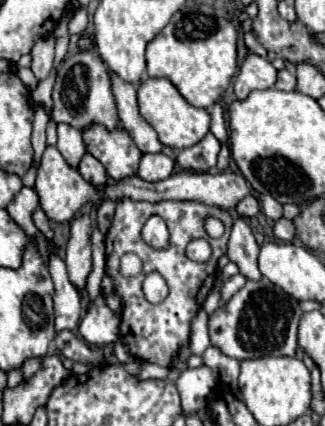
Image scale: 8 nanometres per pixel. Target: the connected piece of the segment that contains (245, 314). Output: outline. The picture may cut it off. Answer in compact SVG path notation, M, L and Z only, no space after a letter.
M266 278L258 282L248 280L224 306L208 314L208 334L214 348L236 360L260 356L294 356L298 346L294 334L298 330L300 316L300 304L282 288L274 286Z

